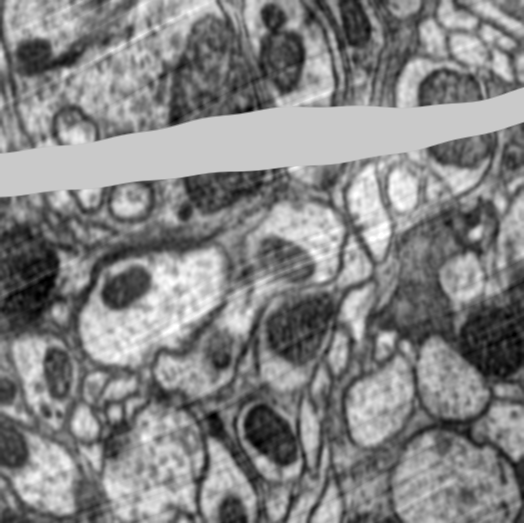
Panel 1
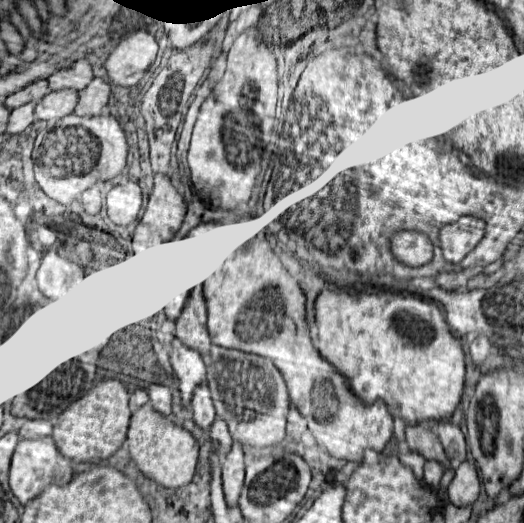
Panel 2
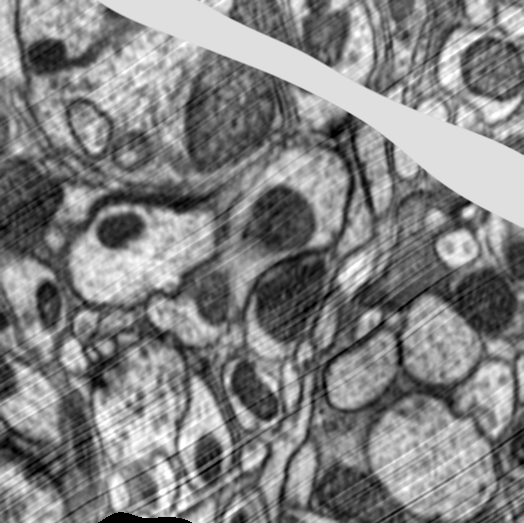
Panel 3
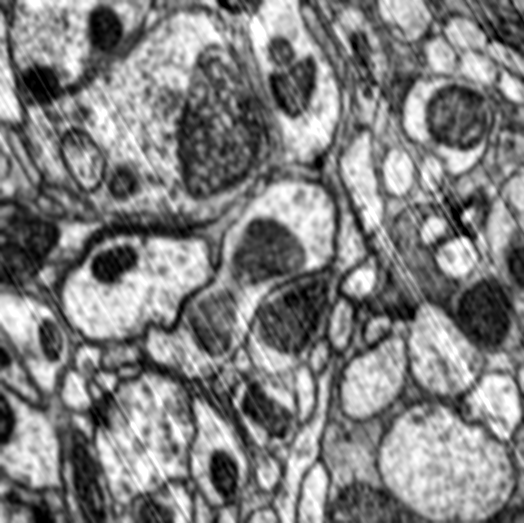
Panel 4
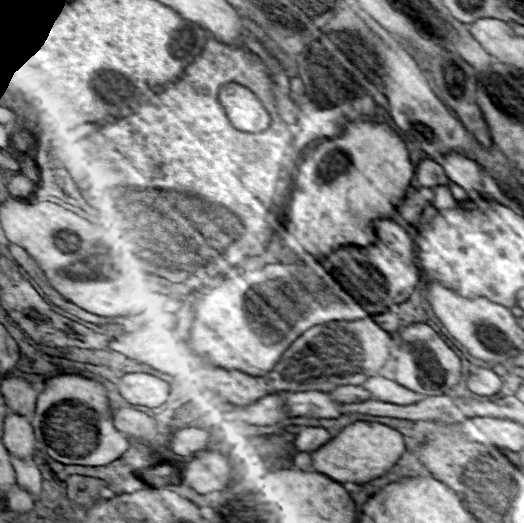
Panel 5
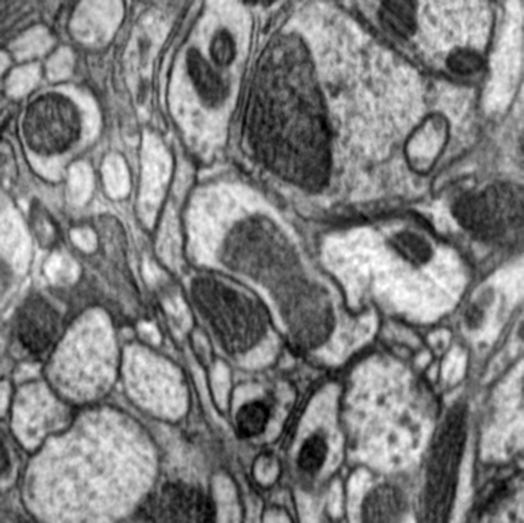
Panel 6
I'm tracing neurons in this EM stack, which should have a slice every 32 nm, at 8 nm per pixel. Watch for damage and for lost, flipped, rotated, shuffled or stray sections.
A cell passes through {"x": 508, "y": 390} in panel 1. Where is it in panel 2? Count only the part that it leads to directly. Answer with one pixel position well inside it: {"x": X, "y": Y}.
{"x": 31, "y": 429}

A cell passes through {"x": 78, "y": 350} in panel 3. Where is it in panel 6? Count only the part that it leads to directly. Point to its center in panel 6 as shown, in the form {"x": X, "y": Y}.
{"x": 453, "y": 369}

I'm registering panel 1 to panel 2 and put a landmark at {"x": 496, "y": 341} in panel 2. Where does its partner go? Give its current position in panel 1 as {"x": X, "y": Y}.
{"x": 42, "y": 303}

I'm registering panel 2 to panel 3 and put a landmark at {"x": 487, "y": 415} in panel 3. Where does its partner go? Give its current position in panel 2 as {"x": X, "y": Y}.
{"x": 36, "y": 483}

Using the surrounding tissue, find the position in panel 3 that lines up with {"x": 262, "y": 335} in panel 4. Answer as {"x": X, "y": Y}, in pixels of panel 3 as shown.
{"x": 256, "y": 317}

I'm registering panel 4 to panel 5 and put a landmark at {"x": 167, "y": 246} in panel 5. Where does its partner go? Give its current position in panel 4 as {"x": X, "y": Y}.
{"x": 238, "y": 132}

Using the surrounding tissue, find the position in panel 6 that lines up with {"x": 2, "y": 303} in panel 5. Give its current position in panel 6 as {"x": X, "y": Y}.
{"x": 141, "y": 13}

